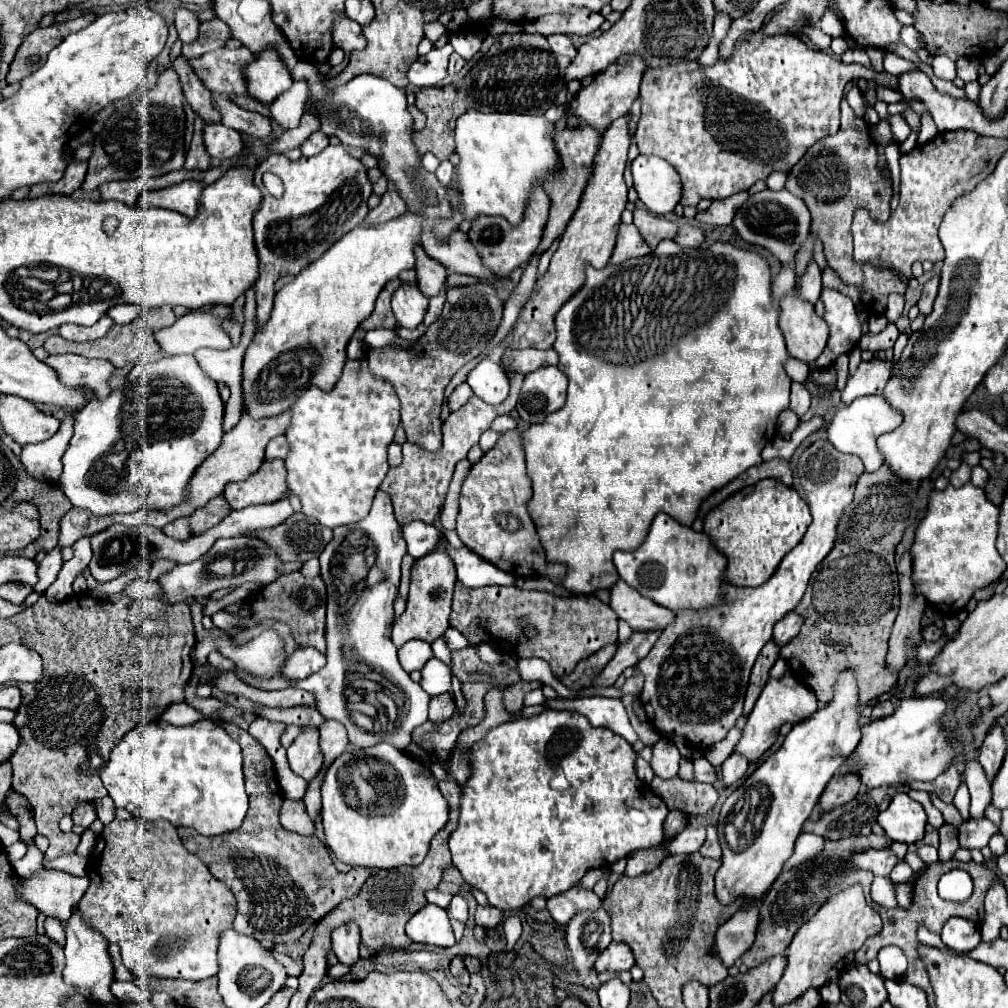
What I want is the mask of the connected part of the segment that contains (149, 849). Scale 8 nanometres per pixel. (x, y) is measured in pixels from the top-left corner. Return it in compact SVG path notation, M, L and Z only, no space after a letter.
M139 817L127 821L113 819L105 825L93 853L89 855L87 875L91 885L79 901L85 921L101 931L109 943L121 947L125 967L143 983L153 975L189 981L203 981L217 975L217 939L219 931L233 925L237 913L235 897L193 853L183 847L177 827L169 821L145 821Z

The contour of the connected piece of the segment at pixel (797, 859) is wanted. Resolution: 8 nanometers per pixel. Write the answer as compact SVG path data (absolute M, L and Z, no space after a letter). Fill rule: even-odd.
M801 833L797 837L793 855L783 865L783 871L789 871L789 869L793 869L797 865L803 865L805 861L813 861L813 857L819 857L821 855L823 845L825 845L825 839L823 837L817 837L813 833Z

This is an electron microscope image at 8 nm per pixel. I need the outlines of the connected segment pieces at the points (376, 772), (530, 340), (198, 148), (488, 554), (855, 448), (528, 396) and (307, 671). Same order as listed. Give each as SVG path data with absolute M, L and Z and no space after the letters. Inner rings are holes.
M377 743L369 749L353 749L335 759L325 773L321 797L325 839L335 857L349 865L377 869L419 865L429 853L431 839L447 823L449 813L449 805L427 765L395 749L391 743ZM359 781L367 781L377 791L375 801L371 801L373 797L365 803L359 801L355 791L355 783Z
M631 113L619 117L613 121L607 131L603 133L601 147L595 155L593 165L593 177L587 183L581 203L567 223L567 229L559 241L557 251L551 257L549 269L537 279L535 293L525 303L517 323L515 323L515 337L511 347L525 349L525 347L537 347L537 349L549 349L555 341L555 313L559 307L583 285L585 281L585 263L601 269L609 263L611 253L617 243L617 231L621 225L621 213L627 205L627 185L623 181L623 171L627 165L627 151L631 145L631 133L629 133L629 121Z
M195 113L195 123L193 123L195 131L193 131L191 147L187 151L185 169L209 169L211 167L209 153L203 145L203 127L205 127L205 121L201 121L201 117L197 117L197 113Z
M517 429L503 431L497 445L483 453L483 457L467 473L461 497L457 529L459 539L465 547L475 551L479 557L491 561L501 571L513 577L545 577L557 585L567 575L567 565L549 563L545 551L539 543L537 527L529 517L527 503L531 501L531 479L525 473L525 451L521 443L521 433Z
M865 395L859 397L857 401L853 401L851 405L839 409L829 425L827 425L827 441L837 447L841 453L853 453L859 455L865 471L877 471L883 463L883 455L879 453L875 441L879 435L893 431L899 423L901 423L901 413L897 413L897 409L889 407L889 403L885 403L885 399L881 399L881 395Z
M547 365L525 375L517 413L527 423L545 421L545 417L563 407L567 395L567 377L559 367Z
M299 647L293 655L289 655L283 675L289 679L305 679L305 677L317 673L323 665L325 665L325 655L321 651L309 649L309 647Z

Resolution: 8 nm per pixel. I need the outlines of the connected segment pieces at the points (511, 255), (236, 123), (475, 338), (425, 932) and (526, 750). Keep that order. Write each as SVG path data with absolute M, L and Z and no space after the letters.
M537 187L529 199L529 207L525 211L525 217L519 225L509 225L503 217L477 217L469 229L469 241L477 247L479 255L483 257L483 263L493 269L497 275L509 275L517 267L523 267L535 249L539 247L545 221L547 221L547 211L549 211L549 197L547 193Z
M211 93L213 103L217 107L217 111L221 113L221 123L229 125L241 133L253 135L253 137L269 137L271 135L271 121L267 117L263 117L261 113L253 113L247 109L241 109L239 105L235 105L227 93Z
M473 283L447 289L447 303L443 313L431 329L417 341L413 351L409 349L369 349L369 371L375 377L389 381L401 401L401 417L407 441L425 449L437 451L441 447L441 405L443 391L451 377L471 359L479 357L501 323L503 301L497 289L487 283Z
M425 905L421 911L417 911L415 917L409 919L405 931L415 943L429 943L437 947L455 945L447 911L437 905Z
M547 709L539 715L533 717L521 717L521 719L511 719L507 723L501 723L485 733L481 741L471 745L469 749L469 763L471 763L471 777L465 781L461 787L461 807L459 807L459 823L457 829L449 835L449 849L453 855L453 865L459 869L463 875L465 883L483 891L489 899L491 905L511 911L511 909L521 909L525 903L529 903L533 897L553 897L559 895L573 885L577 885L583 875L589 869L599 869L599 867L609 867L619 859L625 859L629 853L637 849L649 849L655 847L663 841L663 821L669 813L667 805L663 799L659 799L649 787L637 787L639 779L635 773L635 757L637 753L633 747L619 735L611 733L605 727L593 727L587 717L571 711L553 711Z

